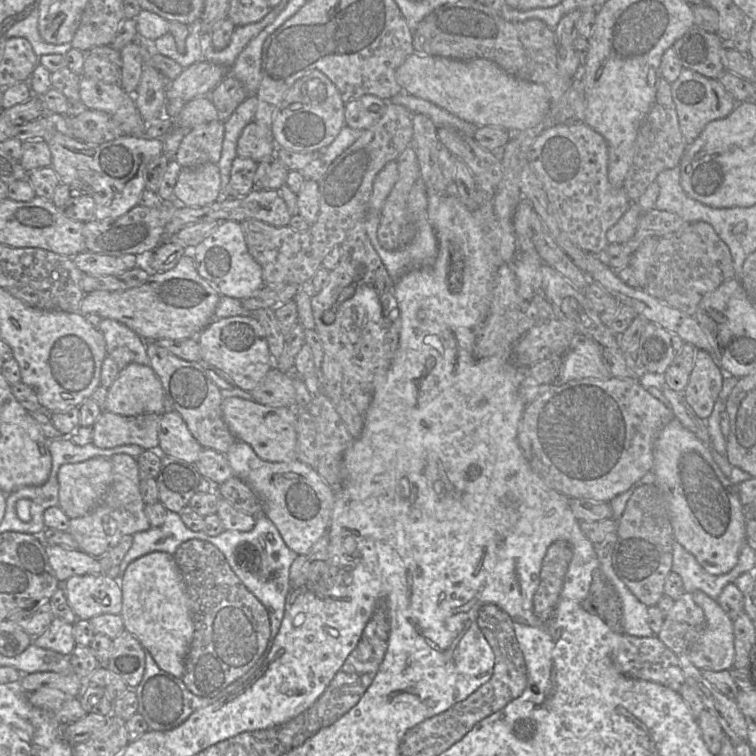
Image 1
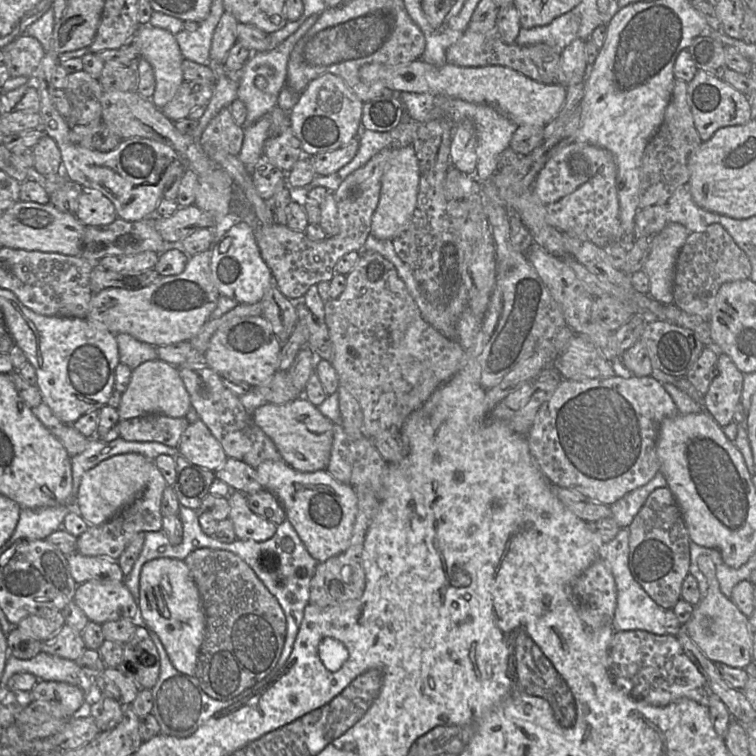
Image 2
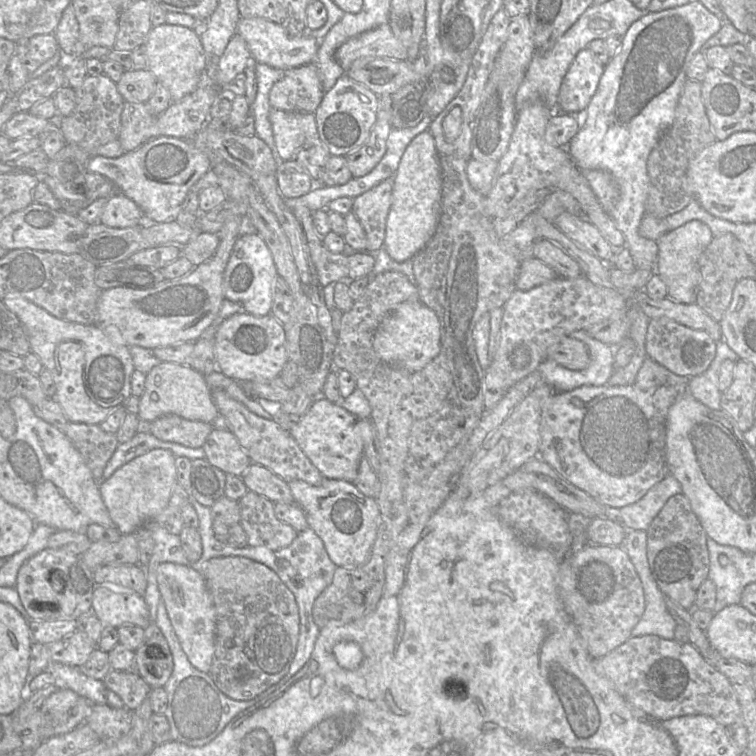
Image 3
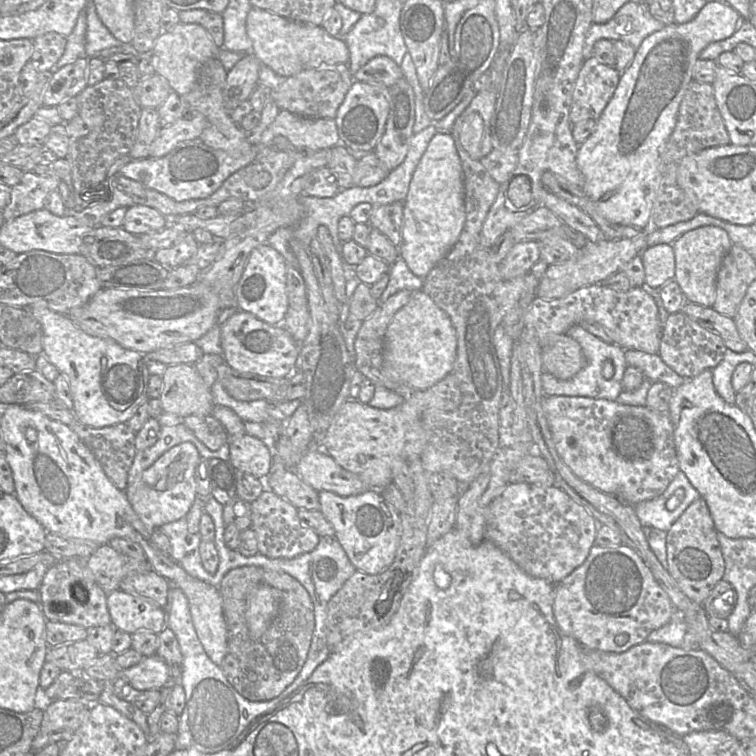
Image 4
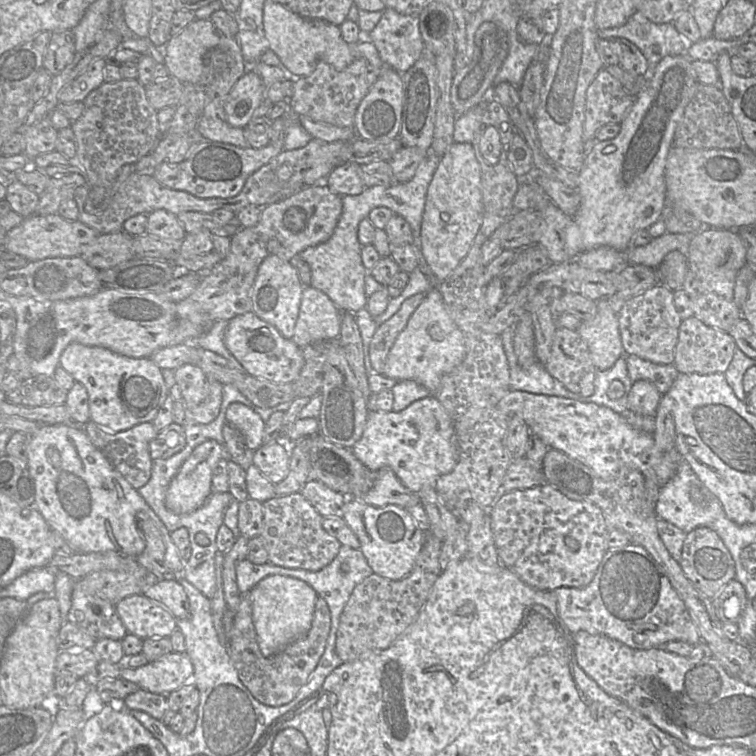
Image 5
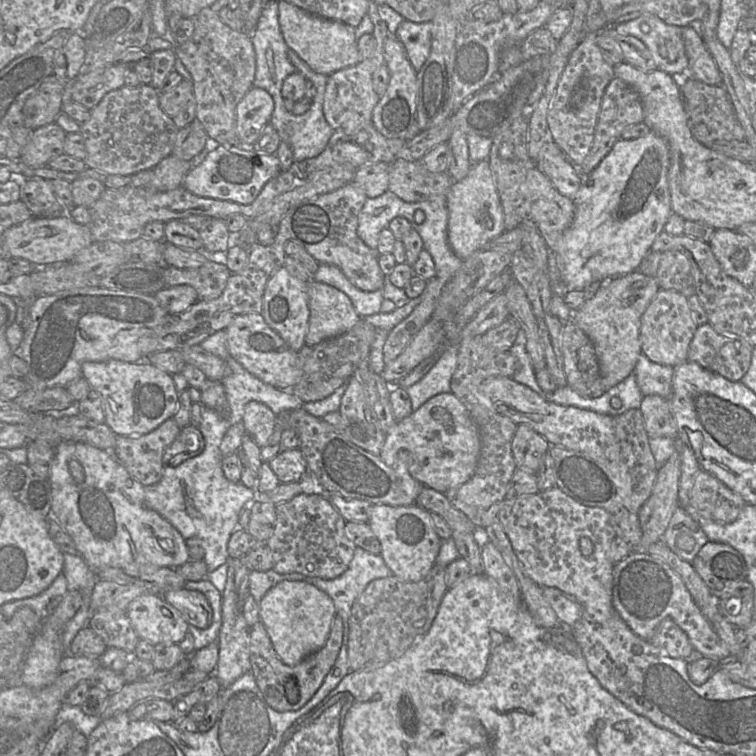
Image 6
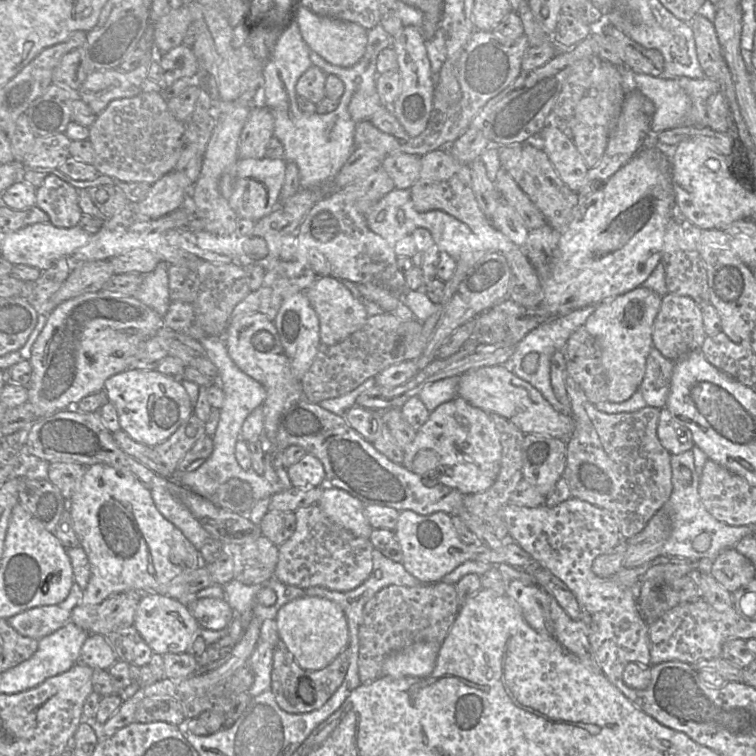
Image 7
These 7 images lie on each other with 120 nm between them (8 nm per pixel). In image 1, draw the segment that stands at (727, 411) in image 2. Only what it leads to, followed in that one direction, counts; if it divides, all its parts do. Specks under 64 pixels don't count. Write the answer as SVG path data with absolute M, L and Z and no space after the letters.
M702 350L695 353L694 366L682 394L697 416L707 419L712 414L725 378L711 354Z

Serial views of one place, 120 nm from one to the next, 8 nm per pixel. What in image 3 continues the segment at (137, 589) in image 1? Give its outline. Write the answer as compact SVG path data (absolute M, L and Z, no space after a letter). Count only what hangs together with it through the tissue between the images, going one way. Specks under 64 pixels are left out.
M163 562L156 567L156 581L160 600L189 662L209 673L215 651L216 610L204 577L191 567Z

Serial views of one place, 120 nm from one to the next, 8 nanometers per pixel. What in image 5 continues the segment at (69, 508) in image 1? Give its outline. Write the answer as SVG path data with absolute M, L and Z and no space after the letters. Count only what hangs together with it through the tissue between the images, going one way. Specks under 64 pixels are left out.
M215 440L196 446L168 486L166 508L175 514L200 508L212 492L214 470L224 458L225 448Z

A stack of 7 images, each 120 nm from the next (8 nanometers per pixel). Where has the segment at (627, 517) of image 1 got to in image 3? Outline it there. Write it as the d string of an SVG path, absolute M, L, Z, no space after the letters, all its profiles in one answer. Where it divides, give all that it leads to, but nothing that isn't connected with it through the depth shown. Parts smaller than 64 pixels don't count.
M682 493L671 496L646 533L647 560L657 586L665 597L683 608L694 608L697 590L708 579L710 556L707 548L708 536L688 498Z

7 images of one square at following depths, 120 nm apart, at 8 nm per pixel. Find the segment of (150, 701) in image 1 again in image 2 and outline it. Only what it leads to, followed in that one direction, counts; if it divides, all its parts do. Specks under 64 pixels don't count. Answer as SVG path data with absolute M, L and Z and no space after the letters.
M149 630L149 635L156 646L160 661L159 676L151 689L153 708L150 712L159 724L160 734L179 738L188 737L209 718L238 701L220 701L208 696L195 676L182 674L174 668L157 634Z

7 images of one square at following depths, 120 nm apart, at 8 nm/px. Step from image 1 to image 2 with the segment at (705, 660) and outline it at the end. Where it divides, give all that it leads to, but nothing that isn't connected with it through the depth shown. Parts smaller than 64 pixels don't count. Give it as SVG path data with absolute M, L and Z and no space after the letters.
M708 556L698 557L701 572L706 573L707 592L695 606L693 617L683 625L687 625L690 638L714 663L723 663L734 668L745 668L752 662L752 637L749 619L737 606L720 592L716 578L715 566Z

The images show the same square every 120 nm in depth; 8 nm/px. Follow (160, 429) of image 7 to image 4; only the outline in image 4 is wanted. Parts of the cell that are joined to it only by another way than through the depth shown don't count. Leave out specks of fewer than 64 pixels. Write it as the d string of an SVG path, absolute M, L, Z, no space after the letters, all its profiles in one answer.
M33 305L29 310L42 328L43 355L69 382L73 398L72 411L77 421L93 428L104 428L126 423L132 418L138 408L148 400L146 388L150 373L147 369L146 356L135 350L123 348L110 339L91 336L68 316L41 305Z

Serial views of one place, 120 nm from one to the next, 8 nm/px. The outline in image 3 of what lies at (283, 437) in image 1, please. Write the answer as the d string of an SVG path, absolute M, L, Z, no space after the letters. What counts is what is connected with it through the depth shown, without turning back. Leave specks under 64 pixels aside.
M322 397L315 399L309 410L285 430L325 478L350 482L356 479L365 444L373 436L369 418L360 418L342 405Z

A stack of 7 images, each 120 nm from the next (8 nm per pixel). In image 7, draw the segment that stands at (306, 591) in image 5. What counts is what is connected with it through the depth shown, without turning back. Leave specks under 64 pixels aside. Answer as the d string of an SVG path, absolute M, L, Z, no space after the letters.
M305 596L294 599L278 610L274 621L281 644L301 668L323 669L349 646L347 618L339 605L326 598Z

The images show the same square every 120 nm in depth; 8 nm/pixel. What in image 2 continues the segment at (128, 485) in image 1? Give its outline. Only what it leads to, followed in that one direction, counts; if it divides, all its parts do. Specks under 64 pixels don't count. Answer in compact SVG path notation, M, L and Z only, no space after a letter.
M149 462L149 483L141 495L129 506L124 508L112 519L100 524L91 525L85 532L77 537L77 552L91 557L105 557L118 560L132 538L141 532L161 532L162 518L161 499L163 491L168 484L155 466Z

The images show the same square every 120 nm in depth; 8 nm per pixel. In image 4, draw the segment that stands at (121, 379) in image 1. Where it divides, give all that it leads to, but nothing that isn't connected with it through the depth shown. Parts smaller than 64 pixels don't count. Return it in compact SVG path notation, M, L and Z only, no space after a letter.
M194 364L168 365L161 378L163 385L159 403L163 412L181 417L212 413L211 389L204 384Z

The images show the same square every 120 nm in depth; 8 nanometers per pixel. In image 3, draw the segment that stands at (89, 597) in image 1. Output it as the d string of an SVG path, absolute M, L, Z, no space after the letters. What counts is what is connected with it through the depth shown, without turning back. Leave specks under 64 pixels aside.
M104 583L97 585L93 592L92 613L104 625L114 628L133 625L144 629L152 623L149 607L142 596L116 592Z

